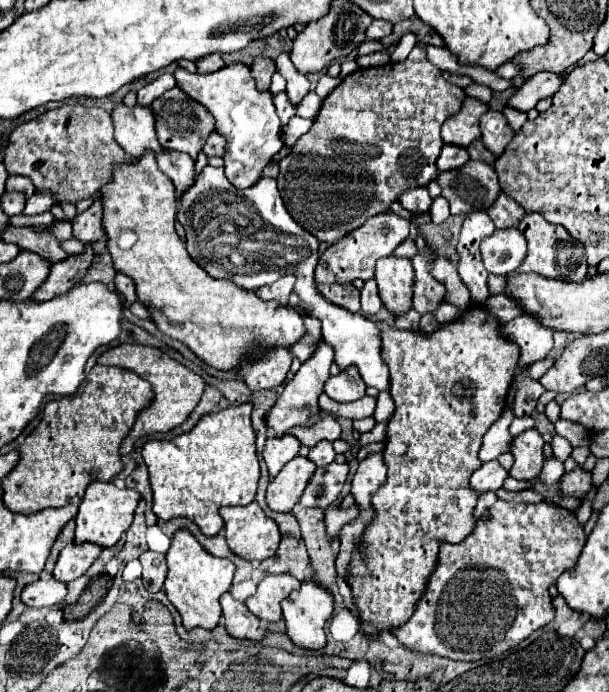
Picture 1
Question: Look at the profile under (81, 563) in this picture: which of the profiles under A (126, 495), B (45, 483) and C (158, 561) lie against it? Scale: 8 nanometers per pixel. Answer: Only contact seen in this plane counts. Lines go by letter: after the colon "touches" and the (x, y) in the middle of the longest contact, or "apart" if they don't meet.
A: touches (87, 543)
B: apart
C: apart

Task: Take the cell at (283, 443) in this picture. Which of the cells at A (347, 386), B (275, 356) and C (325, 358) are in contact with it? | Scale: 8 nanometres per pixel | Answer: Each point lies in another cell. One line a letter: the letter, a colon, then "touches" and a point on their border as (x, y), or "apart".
A: apart
B: apart
C: touches (278, 437)

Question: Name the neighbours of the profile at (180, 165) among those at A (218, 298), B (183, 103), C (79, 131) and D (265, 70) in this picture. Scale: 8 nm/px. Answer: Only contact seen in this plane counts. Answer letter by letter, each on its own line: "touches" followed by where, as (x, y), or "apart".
A: touches (166, 175)
B: touches (181, 152)
C: apart
D: apart

